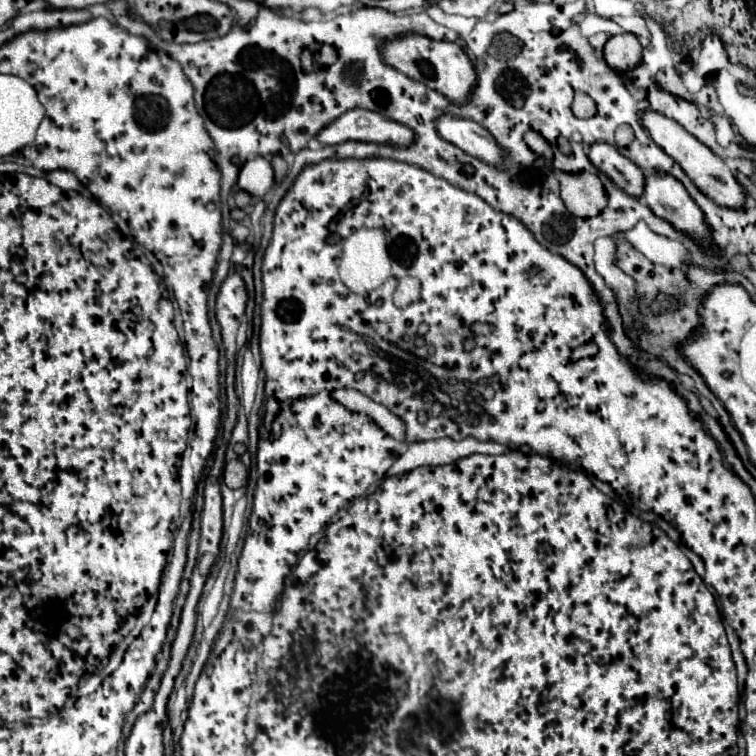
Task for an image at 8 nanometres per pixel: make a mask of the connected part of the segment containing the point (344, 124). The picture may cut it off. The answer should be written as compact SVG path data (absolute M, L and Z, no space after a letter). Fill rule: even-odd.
M353 108L327 124L317 136L321 144L341 144L347 140L361 142L389 142L395 146L407 146L413 142L413 132L379 112L365 108Z

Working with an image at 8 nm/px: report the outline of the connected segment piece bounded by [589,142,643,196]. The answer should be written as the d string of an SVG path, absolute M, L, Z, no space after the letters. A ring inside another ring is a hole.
M593 142L589 146L589 160L617 186L621 186L621 190L625 190L627 194L633 194L633 196L641 194L643 170L637 168L633 162L629 162L625 156L621 156L613 144Z

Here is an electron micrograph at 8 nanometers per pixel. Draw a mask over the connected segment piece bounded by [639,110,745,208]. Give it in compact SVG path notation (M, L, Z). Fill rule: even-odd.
M653 110L641 112L639 114L639 122L647 130L649 138L659 148L663 148L687 172L687 176L693 180L693 184L701 192L705 192L713 202L717 202L719 206L727 206L727 208L743 206L743 202L745 202L745 190L737 184L733 172L705 144L701 144L695 136L691 136L683 126L679 126L675 120L663 116L659 112L653 112Z

